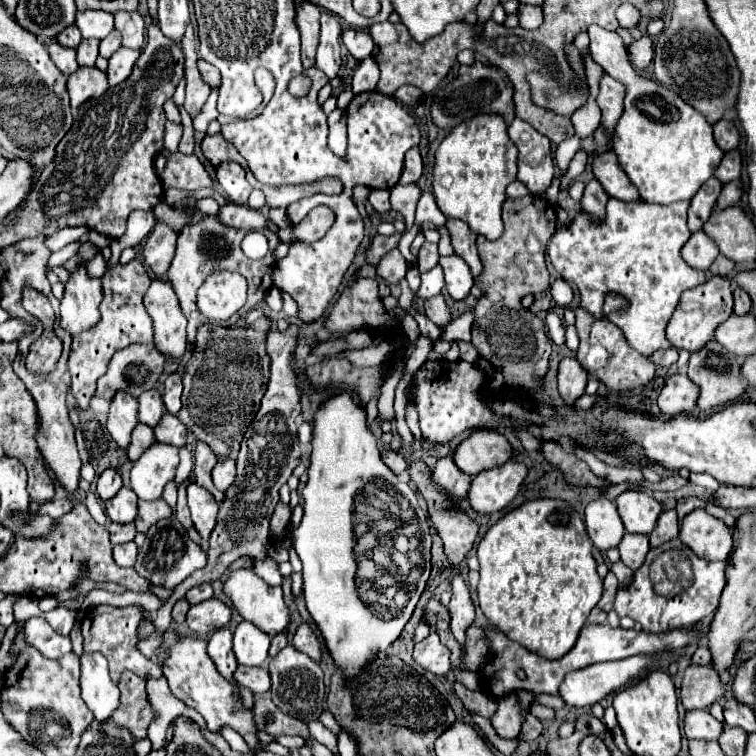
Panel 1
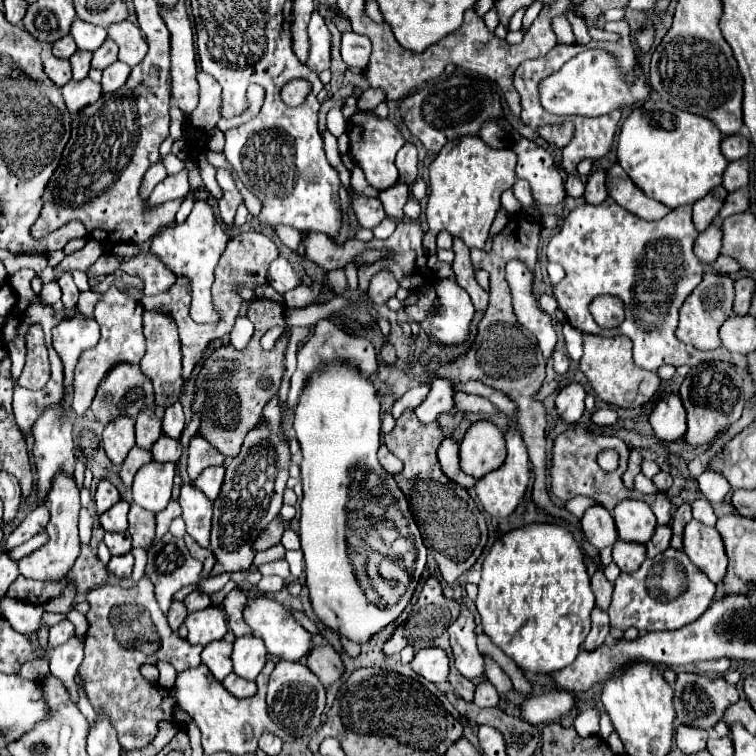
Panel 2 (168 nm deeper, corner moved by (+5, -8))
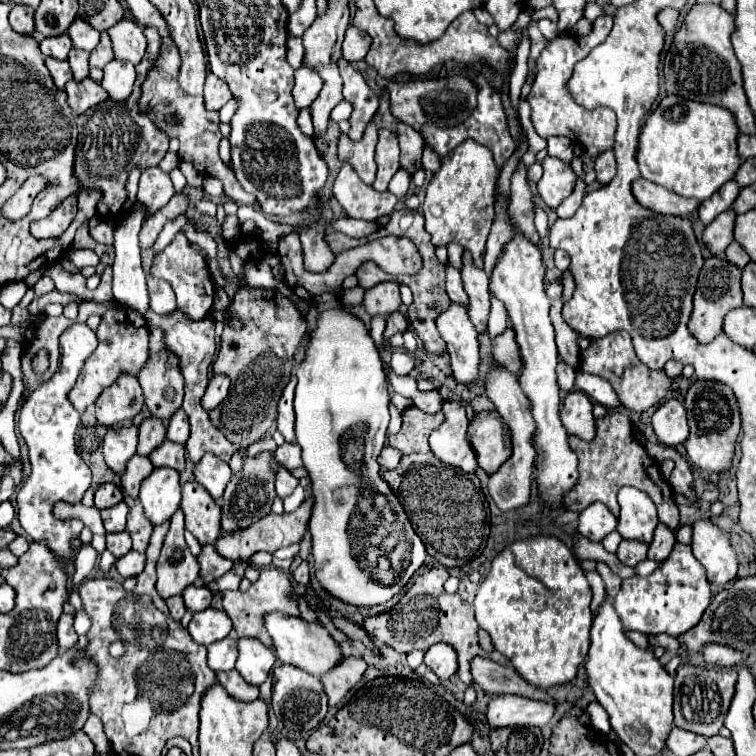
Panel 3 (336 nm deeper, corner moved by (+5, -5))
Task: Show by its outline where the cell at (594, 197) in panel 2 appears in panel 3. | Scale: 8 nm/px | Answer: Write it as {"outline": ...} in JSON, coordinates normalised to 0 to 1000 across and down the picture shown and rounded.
{"outline":[[[803,198],[790,206],[787,228],[790,228],[790,238],[795,243],[806,243],[811,238],[811,233],[813,233],[813,201],[811,198]]]}

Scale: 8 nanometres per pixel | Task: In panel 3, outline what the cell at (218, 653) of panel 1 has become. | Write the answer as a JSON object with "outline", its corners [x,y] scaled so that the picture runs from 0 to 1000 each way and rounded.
{"outline":[[[300,841],[292,849],[274,854],[274,862],[276,862],[276,884],[279,886],[284,886],[284,889],[308,886],[311,873],[313,873],[313,847]]]}

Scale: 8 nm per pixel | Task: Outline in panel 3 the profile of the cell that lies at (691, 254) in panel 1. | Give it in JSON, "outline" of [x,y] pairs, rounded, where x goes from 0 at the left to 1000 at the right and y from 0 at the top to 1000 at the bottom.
{"outline":[[[959,278],[954,280],[943,296],[933,299],[930,307],[930,320],[938,328],[938,333],[943,339],[954,339],[959,333],[959,328],[972,317],[970,315],[970,302],[972,302],[972,280],[970,278]]]}

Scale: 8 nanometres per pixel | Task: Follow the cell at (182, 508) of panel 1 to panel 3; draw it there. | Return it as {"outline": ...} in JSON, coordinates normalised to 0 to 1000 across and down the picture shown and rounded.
{"outline":[[[282,720],[269,722],[269,730],[266,730],[266,735],[261,741],[263,741],[263,749],[266,749],[266,770],[269,772],[276,772],[276,770],[290,767],[308,749],[306,741],[292,738],[287,733],[287,728],[282,725]]]}

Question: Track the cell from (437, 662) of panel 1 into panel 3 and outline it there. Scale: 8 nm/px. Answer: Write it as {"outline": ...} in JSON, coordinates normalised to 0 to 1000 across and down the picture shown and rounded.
{"outline":[[[583,849],[575,852],[565,860],[562,865],[562,878],[583,897],[583,899],[594,899],[602,889],[604,889],[604,862],[599,860],[599,854]]]}

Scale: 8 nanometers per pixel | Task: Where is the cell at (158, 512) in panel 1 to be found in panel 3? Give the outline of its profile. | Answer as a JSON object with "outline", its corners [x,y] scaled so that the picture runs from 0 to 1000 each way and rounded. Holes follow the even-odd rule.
{"outline":[[[179,664],[179,669],[171,675],[168,704],[176,714],[176,728],[192,730],[194,720],[197,720],[197,712],[200,712],[200,704],[202,704],[202,693],[192,685],[189,669],[184,664]],[[171,696],[173,696],[173,704],[171,704]]]}

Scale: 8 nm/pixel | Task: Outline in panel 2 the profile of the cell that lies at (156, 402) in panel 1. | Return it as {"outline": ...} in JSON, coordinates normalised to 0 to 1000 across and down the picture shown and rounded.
{"outline":[[[187,541],[179,554],[179,573],[181,589],[189,594],[200,594],[202,586],[213,578],[213,554],[205,549],[202,541]]]}

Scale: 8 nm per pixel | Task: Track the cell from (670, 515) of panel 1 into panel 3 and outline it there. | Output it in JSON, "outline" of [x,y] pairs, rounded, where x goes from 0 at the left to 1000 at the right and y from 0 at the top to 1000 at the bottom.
{"outline":[[[869,693],[869,698],[866,698],[866,709],[864,709],[864,717],[858,720],[858,741],[866,741],[866,743],[877,743],[885,733],[888,733],[888,728],[890,728],[890,722],[893,722],[893,706],[880,696],[880,693]]]}

